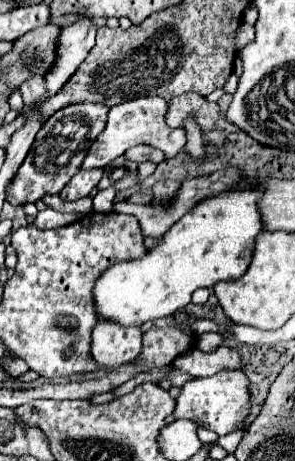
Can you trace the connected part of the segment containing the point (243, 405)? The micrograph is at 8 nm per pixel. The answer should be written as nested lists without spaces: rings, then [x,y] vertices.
[[[219,371],[211,377],[197,377],[183,383],[177,405],[173,411],[175,419],[191,419],[199,427],[227,435],[243,427],[243,419],[249,413],[249,379],[243,371]]]

